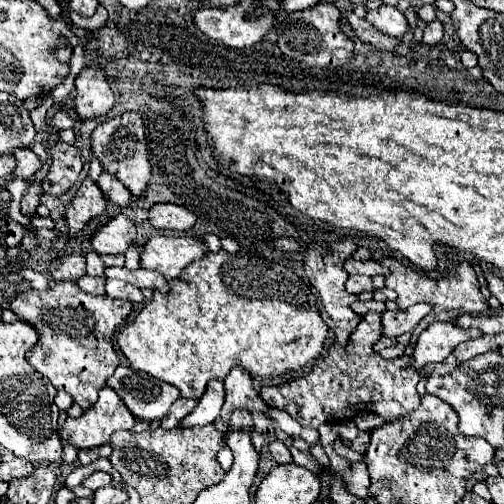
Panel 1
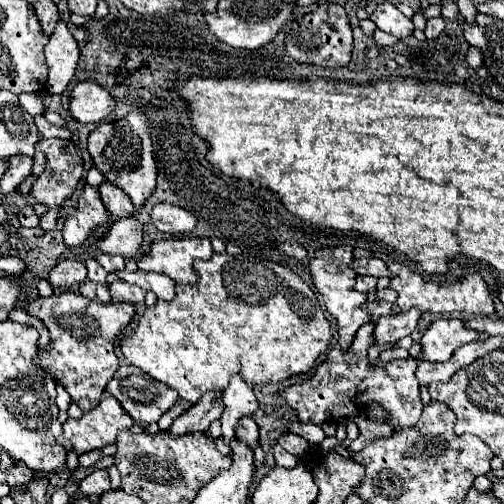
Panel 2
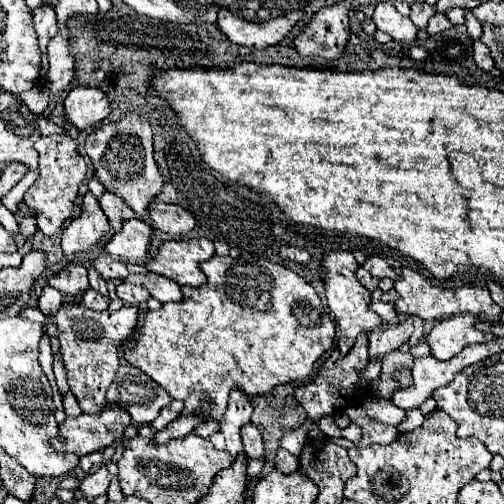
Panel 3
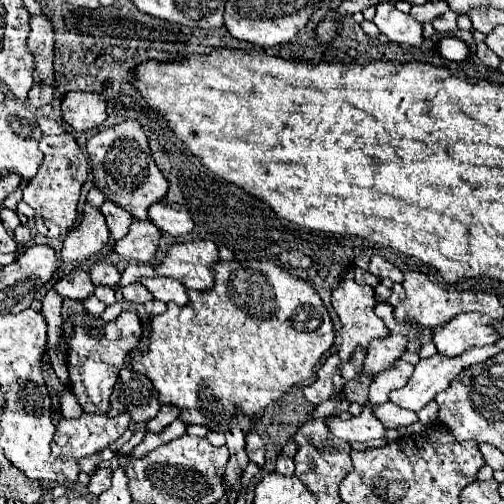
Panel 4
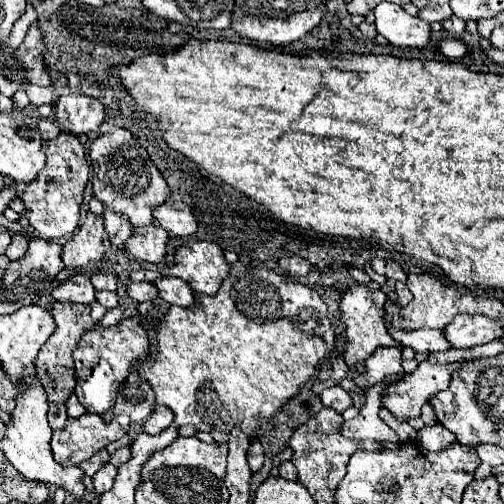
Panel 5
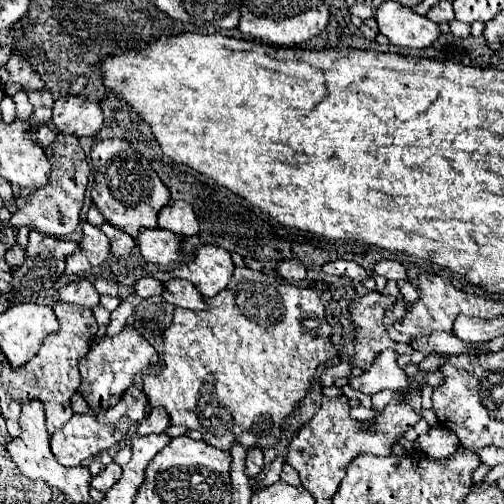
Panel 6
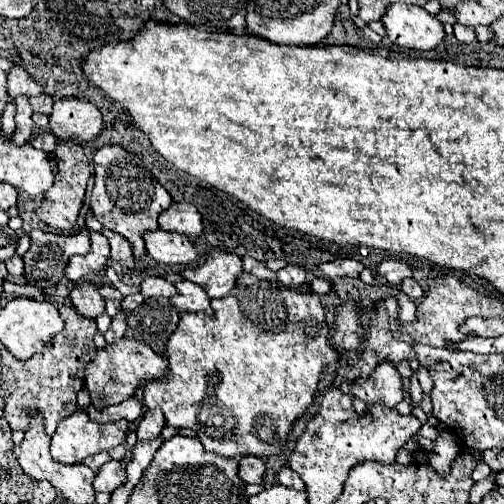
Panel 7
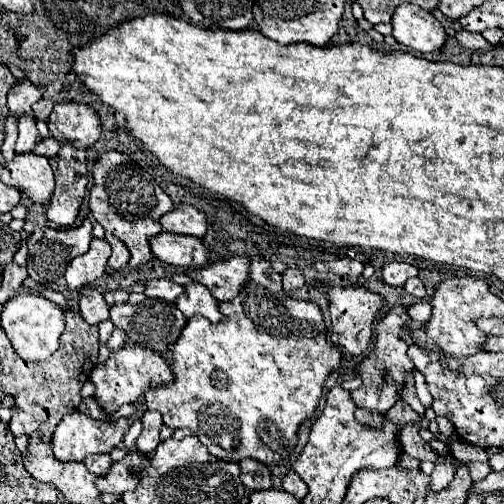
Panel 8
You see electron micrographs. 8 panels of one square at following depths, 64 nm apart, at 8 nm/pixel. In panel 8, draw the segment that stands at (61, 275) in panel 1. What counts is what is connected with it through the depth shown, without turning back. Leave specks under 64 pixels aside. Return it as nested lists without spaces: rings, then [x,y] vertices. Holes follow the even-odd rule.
[[[84,286],[80,290],[80,314],[88,324],[100,324],[102,320],[108,320],[108,304],[102,298],[102,294],[96,294],[96,288]]]

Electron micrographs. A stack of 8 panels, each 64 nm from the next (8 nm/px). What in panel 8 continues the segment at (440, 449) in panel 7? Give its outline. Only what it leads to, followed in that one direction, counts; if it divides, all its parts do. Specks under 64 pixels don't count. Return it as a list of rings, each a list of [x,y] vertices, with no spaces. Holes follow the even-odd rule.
[[[452,452],[440,454],[440,456],[442,458],[434,464],[434,472],[432,472],[432,490],[446,488],[454,480],[454,474],[456,474],[456,468],[454,468],[452,460],[450,458],[444,458],[444,456],[452,456]]]

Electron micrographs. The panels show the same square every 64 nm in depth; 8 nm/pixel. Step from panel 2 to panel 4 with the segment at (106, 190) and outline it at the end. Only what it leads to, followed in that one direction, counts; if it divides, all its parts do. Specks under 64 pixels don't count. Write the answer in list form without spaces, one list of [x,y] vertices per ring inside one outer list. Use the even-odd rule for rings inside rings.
[[[104,200],[104,204],[100,206],[100,212],[104,214],[106,222],[108,222],[108,228],[110,228],[110,234],[114,240],[120,240],[126,236],[128,232],[128,226],[132,222],[132,214],[130,212],[124,212],[124,208],[120,208],[118,204],[112,204],[110,200]]]

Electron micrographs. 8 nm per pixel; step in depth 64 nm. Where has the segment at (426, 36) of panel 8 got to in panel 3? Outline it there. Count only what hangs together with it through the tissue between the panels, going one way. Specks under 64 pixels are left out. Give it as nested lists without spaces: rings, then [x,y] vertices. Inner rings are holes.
[[[380,2],[380,4],[376,4],[376,10],[374,10],[372,20],[378,26],[378,30],[388,32],[394,40],[404,40],[404,42],[416,40],[418,28],[412,24],[410,18],[402,16],[394,8],[392,2]]]

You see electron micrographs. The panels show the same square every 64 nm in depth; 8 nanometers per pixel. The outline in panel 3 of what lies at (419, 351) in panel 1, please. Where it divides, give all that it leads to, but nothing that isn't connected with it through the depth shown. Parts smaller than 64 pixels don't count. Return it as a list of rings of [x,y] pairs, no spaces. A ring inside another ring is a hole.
[[[458,314],[458,316],[452,316],[448,320],[438,320],[434,324],[434,328],[428,332],[426,336],[426,344],[430,346],[430,356],[438,358],[438,360],[448,360],[452,356],[456,356],[460,352],[460,348],[468,346],[468,344],[476,344],[476,342],[488,342],[492,340],[494,336],[490,332],[482,332],[482,330],[476,330],[474,324],[478,322],[478,318],[474,314]]]

